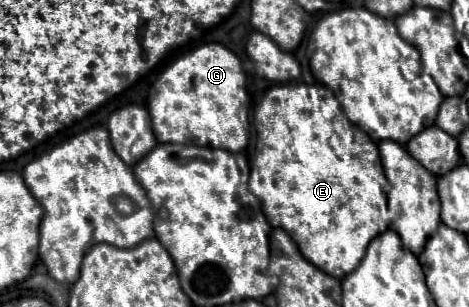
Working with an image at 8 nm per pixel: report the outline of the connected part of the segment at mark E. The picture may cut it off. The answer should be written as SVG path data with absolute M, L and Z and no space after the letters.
M315 83L315 85L275 85L271 87L263 101L259 103L259 107L255 109L255 131L257 131L257 151L255 151L255 157L251 161L250 179L248 182L248 188L251 193L255 193L263 205L263 211L265 211L265 217L269 219L269 223L273 227L281 227L285 229L293 241L297 241L303 257L307 261L311 261L313 265L317 265L321 271L333 275L333 277L343 277L347 273L351 273L359 263L361 263L361 257L365 255L365 249L369 245L369 241L377 235L381 235L383 231L387 231L389 223L385 221L385 217L381 215L381 209L387 209L387 195L385 195L385 189L383 185L389 185L389 181L385 181L385 173L381 169L381 157L379 157L379 149L377 145L369 139L369 135L365 131L361 131L359 127L355 127L347 117L345 113L341 111L341 105L339 101L335 99L333 91L321 83Z

